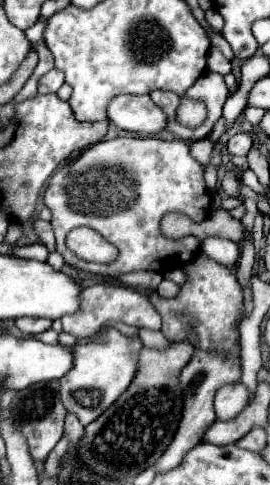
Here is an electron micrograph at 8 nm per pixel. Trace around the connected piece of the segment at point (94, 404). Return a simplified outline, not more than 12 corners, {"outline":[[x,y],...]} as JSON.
{"outline":[[115,328],[73,348],[61,400],[81,424],[131,384],[139,338]]}

